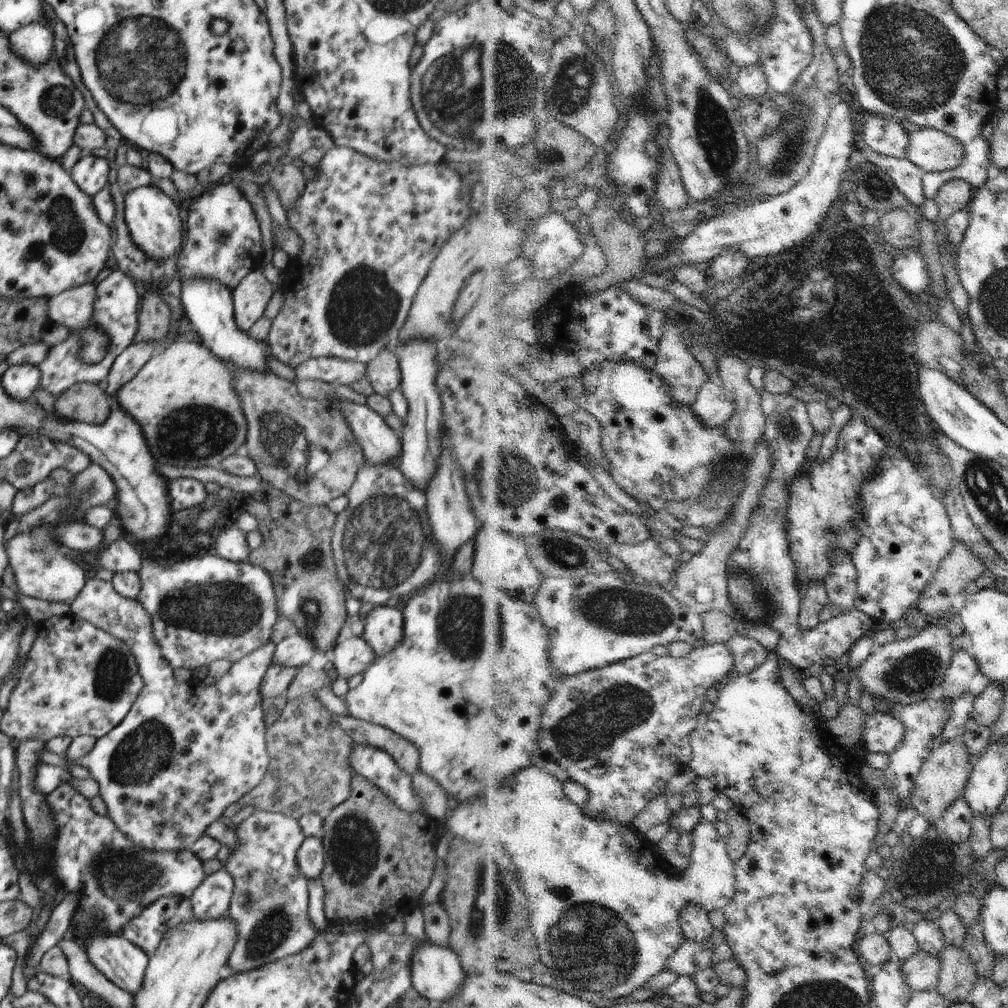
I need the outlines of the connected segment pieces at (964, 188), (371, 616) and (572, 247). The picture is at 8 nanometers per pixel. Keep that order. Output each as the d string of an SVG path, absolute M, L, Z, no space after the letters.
M952 179L933 198L936 201L939 218L945 221L954 212L966 209L972 200L972 185L964 179Z
M374 606L367 614L363 639L374 649L378 658L393 652L393 648L403 639L403 612L399 606Z
M552 213L544 219L534 221L531 225L531 232L525 241L525 249L521 256L532 258L534 262L534 274L532 278L550 279L554 276L566 272L568 268L572 268L582 254L586 252L584 242L580 240L580 234L574 227L572 219L566 218L564 214Z

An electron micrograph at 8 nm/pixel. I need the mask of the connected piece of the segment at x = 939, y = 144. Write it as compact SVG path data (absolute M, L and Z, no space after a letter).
M926 127L911 134L911 149L907 158L925 171L951 171L965 159L965 146L944 131Z

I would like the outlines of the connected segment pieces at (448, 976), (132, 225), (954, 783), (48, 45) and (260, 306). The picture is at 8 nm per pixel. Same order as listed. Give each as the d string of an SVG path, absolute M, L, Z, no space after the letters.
M428 938L423 940L412 953L411 958L411 984L428 1000L436 1000L434 1005L440 1001L454 996L463 985L464 968L459 956L449 947L434 944Z
M156 184L141 186L125 194L125 221L133 243L137 244L138 248L143 250L149 259L156 260L158 263L172 258L183 250L182 220L178 215L178 207L176 206L176 199L164 194Z
M945 741L933 747L925 760L912 796L914 804L918 807L919 814L926 816L928 824L933 825L936 820L944 816L948 807L955 802L964 792L964 784L971 778L972 764L970 764L970 752L965 743Z
M28 24L17 28L9 36L11 49L20 55L25 61L33 65L47 61L54 55L55 42L52 42L53 34L48 32L42 24Z
M257 267L247 274L233 290L234 320L237 327L244 332L264 316L276 287L270 283Z

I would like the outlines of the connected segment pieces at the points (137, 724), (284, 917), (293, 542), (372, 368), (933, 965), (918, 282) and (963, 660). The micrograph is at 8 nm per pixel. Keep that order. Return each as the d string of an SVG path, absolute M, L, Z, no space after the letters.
M90 574L81 593L69 604L71 612L127 645L134 655L144 686L122 722L97 739L86 756L78 760L66 758L67 767L64 768L69 770L71 764L88 768L94 790L106 803L108 816L136 846L148 851L191 849L230 804L239 802L267 774L271 759L262 719L264 698L259 688L266 669L273 662L276 644L270 641L241 658L214 684L204 687L196 685L194 681L179 684L174 680L173 668L163 657L160 645L154 638L148 611L137 598L129 599L118 594L110 581L99 581L92 577Z
M255 810L237 826L237 845L229 855L228 865L224 865L235 882L227 914L237 924L237 941L226 970L229 974L295 955L320 933L308 920L308 880L296 866L296 852L305 838L294 817L266 810Z
M286 493L268 500L257 496L247 506L247 512L257 518L259 524L257 530L262 535L262 543L258 548L251 550L249 562L264 567L270 573L278 613L292 619L298 630L312 637L317 649L326 652L334 648L348 617L345 605L346 588L336 572L331 545L337 515L332 513L327 505L306 506Z
M384 347L374 360L366 364L365 377L380 396L387 396L399 388L401 379L399 360L392 347Z
M924 949L918 951L904 967L904 974L916 992L936 989L940 971L941 956L934 956Z
M918 249L899 250L892 268L894 278L900 282L902 288L912 294L926 292L931 280L928 277L928 264Z
M963 647L959 651L955 651L954 657L951 659L950 670L944 680L947 684L944 698L953 702L961 694L970 694L968 688L970 680L978 672L979 664L970 649Z

